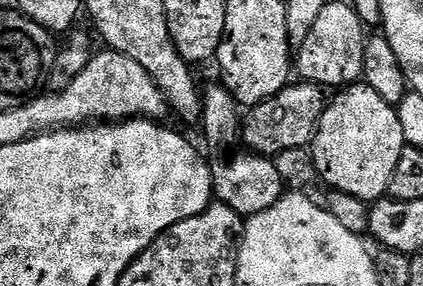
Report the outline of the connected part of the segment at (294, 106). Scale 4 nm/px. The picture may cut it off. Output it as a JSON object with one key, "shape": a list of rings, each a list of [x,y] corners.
{"shape":[[[289,83],[278,95],[251,106],[242,117],[242,141],[251,152],[274,159],[282,151],[294,151],[311,146],[316,128],[324,114],[325,90],[311,83]]]}

